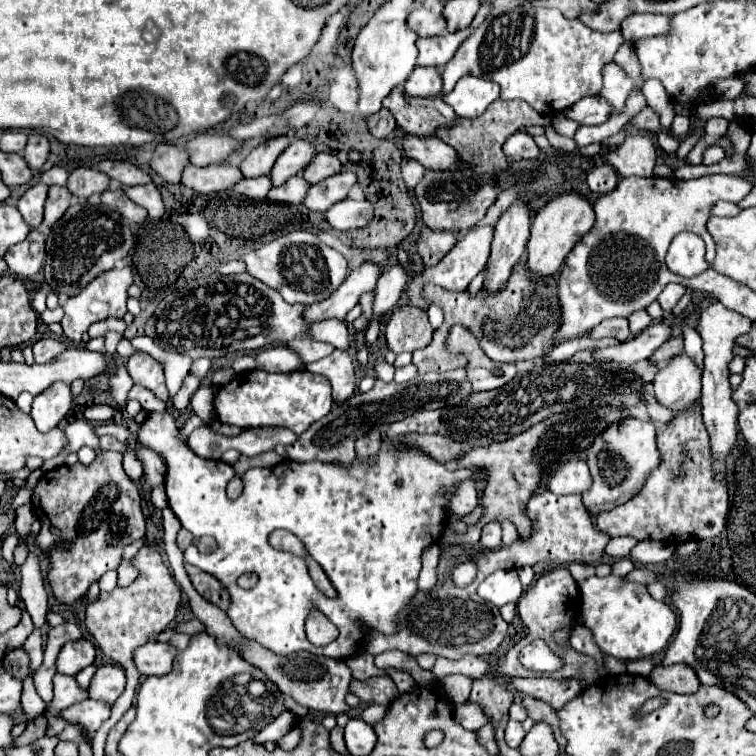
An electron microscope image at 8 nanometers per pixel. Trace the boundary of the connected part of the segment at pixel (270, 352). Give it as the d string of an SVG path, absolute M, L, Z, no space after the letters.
M273 346L273 348L259 350L255 360L257 360L257 368L267 370L267 372L291 372L303 366L297 354L285 346Z

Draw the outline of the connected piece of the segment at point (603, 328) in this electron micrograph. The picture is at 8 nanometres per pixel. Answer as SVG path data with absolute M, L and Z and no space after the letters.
M609 318L609 320L603 320L599 326L595 326L589 334L591 340L599 340L599 338L617 338L621 342L625 342L631 332L629 332L629 326L627 326L627 320L625 318Z

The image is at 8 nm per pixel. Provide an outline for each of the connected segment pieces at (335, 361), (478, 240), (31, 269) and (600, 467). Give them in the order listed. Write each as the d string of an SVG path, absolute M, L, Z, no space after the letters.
M333 350L327 358L321 358L305 366L313 374L325 376L333 386L333 400L343 402L355 392L355 368L353 360L345 350Z
M473 226L467 234L463 234L463 238L443 256L443 260L435 266L425 268L421 274L417 274L409 284L407 284L407 298L409 304L421 310L427 310L431 304L425 300L423 290L427 284L435 284L441 286L443 290L451 290L451 292L465 292L467 286L471 284L471 280L483 270L483 266L487 264L489 258L489 246L491 246L491 238L493 238L493 226Z
M31 230L29 236L11 246L5 254L5 262L9 266L11 274L17 274L19 278L31 278L39 272L39 268L45 262L45 240L39 230Z
M627 418L621 424L609 426L601 436L595 438L587 464L593 476L593 486L583 494L583 504L591 514L611 510L619 504L631 500L641 488L651 470L659 464L659 450L655 444L655 426L653 422L641 422L637 418Z

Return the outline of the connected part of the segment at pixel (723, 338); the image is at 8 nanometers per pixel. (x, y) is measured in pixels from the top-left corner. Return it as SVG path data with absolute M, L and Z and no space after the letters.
M715 302L707 306L701 312L701 320L697 326L697 332L703 338L703 352L705 352L705 370L703 370L703 392L701 392L701 416L705 422L705 428L711 436L711 452L713 452L713 474L721 476L723 482L727 484L727 468L725 460L731 448L737 442L737 416L739 416L739 406L731 400L731 386L729 386L729 368L727 364L731 362L733 354L731 348L735 344L735 338L749 332L751 320L745 316L725 308L721 302Z

